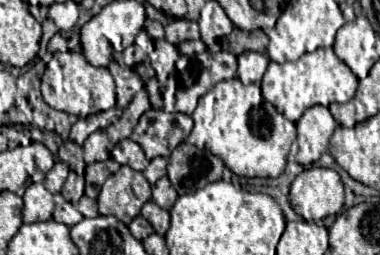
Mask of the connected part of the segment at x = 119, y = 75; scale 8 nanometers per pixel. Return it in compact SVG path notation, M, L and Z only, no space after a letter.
M115 60L111 61L108 69L116 85L116 106L126 108L134 95L144 88L144 82L133 68L121 66Z

